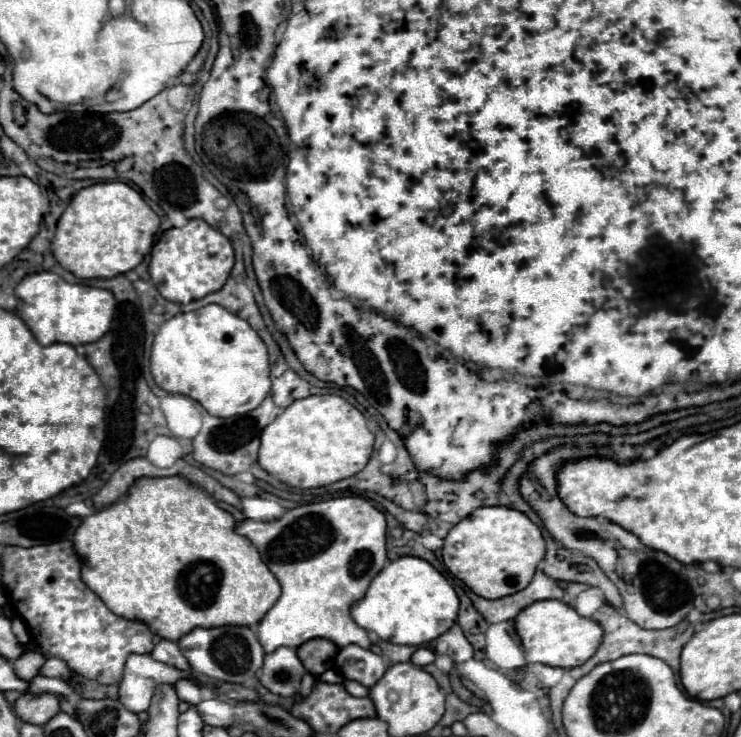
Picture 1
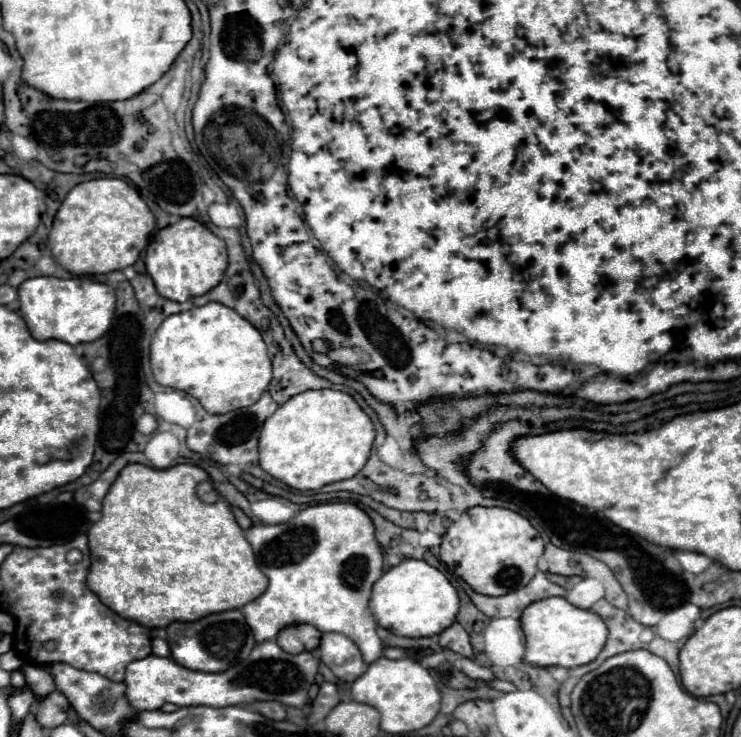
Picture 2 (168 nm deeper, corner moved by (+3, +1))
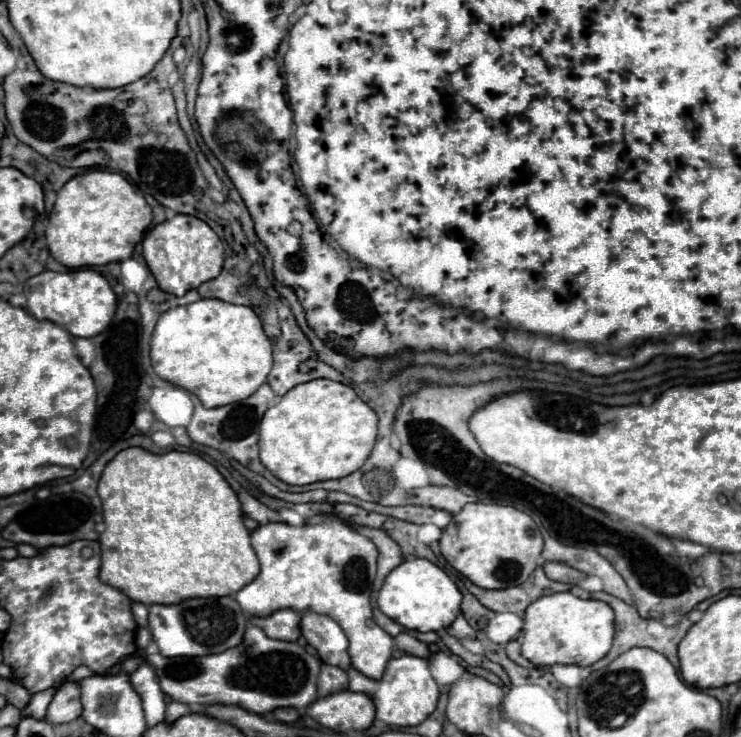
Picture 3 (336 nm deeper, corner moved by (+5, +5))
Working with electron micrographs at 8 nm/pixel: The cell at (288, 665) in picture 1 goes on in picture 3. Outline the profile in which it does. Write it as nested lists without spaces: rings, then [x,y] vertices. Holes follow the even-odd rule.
[[[248,627],[244,641],[220,655],[206,657],[178,657],[166,659],[156,655],[132,655],[124,661],[124,671],[134,673],[142,663],[154,667],[162,691],[172,699],[186,705],[192,703],[226,703],[240,705],[252,713],[270,713],[278,707],[304,709],[316,699],[316,679],[320,659],[306,653],[298,643],[276,641],[264,635],[260,627]]]

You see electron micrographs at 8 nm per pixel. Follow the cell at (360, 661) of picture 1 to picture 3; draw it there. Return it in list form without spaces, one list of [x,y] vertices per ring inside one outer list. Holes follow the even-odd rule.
[[[306,611],[302,613],[300,627],[302,627],[302,635],[318,651],[324,663],[336,665],[342,671],[348,671],[352,667],[348,653],[348,639],[334,619]]]

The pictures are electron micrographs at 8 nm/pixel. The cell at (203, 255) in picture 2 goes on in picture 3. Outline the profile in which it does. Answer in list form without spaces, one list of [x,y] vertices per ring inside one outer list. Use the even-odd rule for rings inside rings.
[[[176,215],[174,219],[152,227],[146,233],[142,247],[144,259],[154,279],[158,281],[158,287],[176,297],[182,297],[190,289],[196,289],[210,279],[216,279],[224,263],[224,245],[220,237],[210,229],[208,223],[190,215]]]

